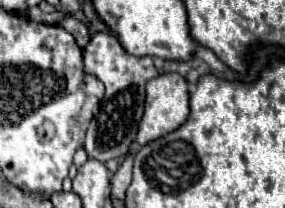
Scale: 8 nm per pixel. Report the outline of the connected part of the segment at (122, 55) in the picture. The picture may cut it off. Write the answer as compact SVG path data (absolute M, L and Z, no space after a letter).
M95 32L89 44L83 48L85 58L85 74L95 76L105 86L105 96L99 104L99 112L95 120L91 120L87 128L85 152L89 158L107 162L111 158L123 158L129 154L131 144L135 142L139 122L143 118L145 106L145 84L147 80L159 76L151 58L139 58L125 52L117 34L113 32Z

